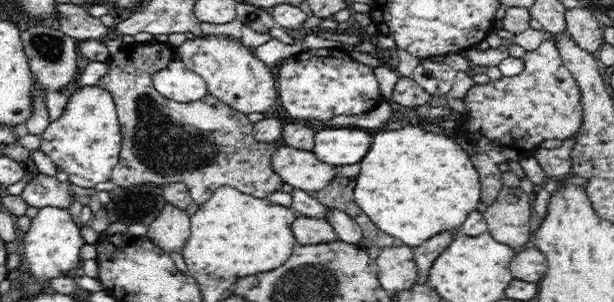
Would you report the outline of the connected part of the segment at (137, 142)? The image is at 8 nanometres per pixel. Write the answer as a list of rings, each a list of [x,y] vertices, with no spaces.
[[[125,40],[117,53],[106,55],[106,75],[100,78],[96,86],[112,96],[120,122],[121,152],[119,161],[111,172],[115,186],[123,189],[142,186],[163,188],[167,184],[184,183],[189,188],[192,202],[197,206],[210,200],[213,192],[221,186],[237,188],[238,191],[256,198],[266,198],[272,192],[281,190],[285,182],[273,169],[273,158],[278,145],[264,144],[256,140],[255,124],[246,115],[239,114],[210,94],[197,103],[175,103],[159,95],[154,87],[154,73],[166,68],[175,60],[175,56],[176,48],[173,45],[156,40],[144,43]]]

